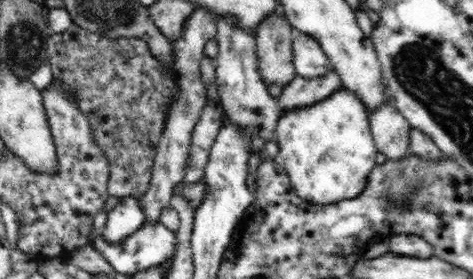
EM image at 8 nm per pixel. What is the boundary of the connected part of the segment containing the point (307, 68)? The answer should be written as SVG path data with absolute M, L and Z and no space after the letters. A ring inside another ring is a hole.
M295 33L292 43L294 70L304 78L321 78L332 69L330 60L315 38L305 33Z

